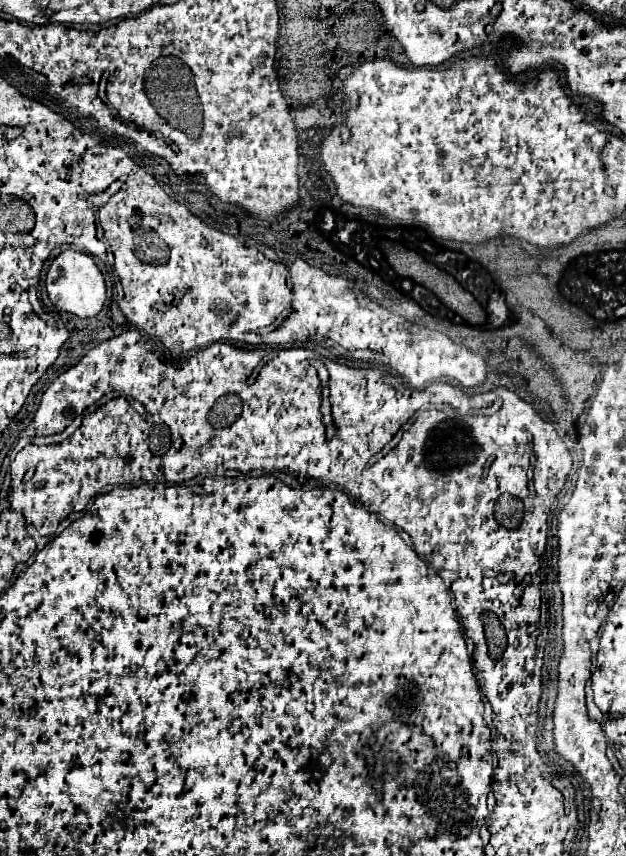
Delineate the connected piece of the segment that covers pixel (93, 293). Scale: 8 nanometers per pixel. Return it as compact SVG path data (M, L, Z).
M66 250L52 260L46 274L46 290L54 306L58 306L64 312L76 314L80 318L96 316L102 310L106 300L106 286L98 266L88 254L76 252L76 250Z

